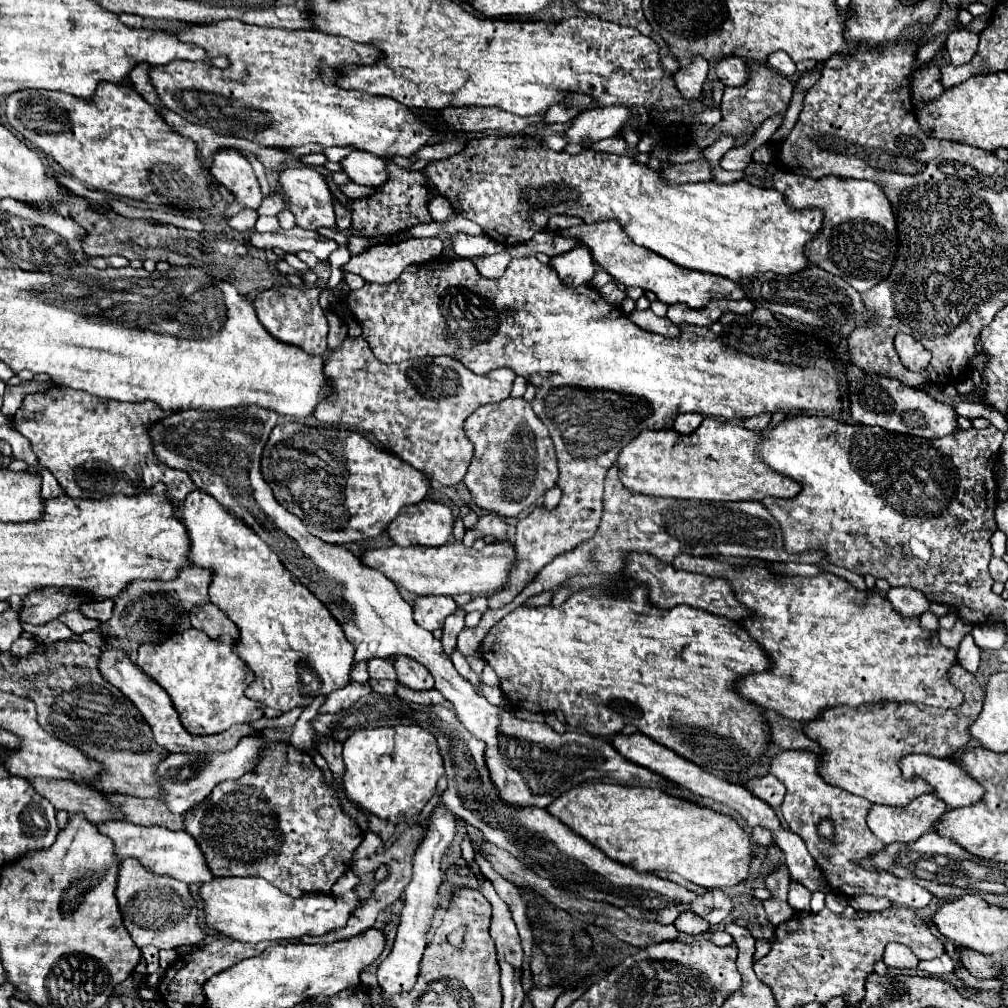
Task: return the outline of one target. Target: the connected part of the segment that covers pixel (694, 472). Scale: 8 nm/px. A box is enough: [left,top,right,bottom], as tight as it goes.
[618,417,800,501]

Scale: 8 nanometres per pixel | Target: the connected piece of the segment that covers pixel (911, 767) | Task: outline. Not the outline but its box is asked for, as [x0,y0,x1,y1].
[900,755,984,807]

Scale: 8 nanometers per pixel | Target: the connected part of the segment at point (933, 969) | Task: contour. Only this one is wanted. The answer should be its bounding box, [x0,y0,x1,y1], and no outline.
[918,953,952,977]

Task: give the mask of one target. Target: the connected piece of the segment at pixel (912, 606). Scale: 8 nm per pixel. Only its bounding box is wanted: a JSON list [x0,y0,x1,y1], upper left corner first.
[888,587,930,619]

